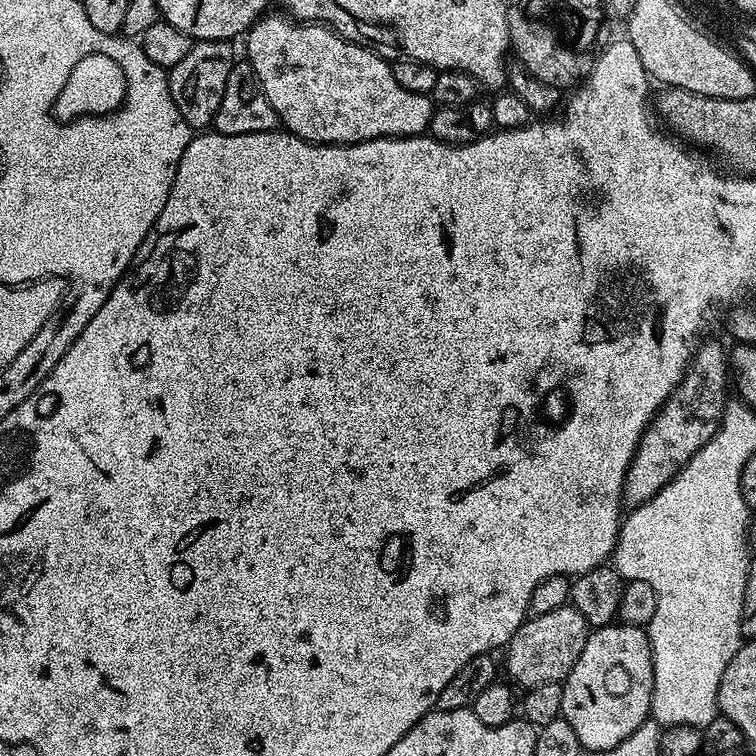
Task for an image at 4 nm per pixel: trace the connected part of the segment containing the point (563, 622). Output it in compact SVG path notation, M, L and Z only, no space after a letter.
M571 606L525 619L523 626L513 634L506 646L507 679L513 685L521 684L524 690L543 684L560 684L570 674L574 662L578 662L582 646L586 646L588 641L589 631L586 618L582 618L582 614Z

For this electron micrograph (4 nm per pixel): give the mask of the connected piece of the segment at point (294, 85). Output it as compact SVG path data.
M265 14L248 29L246 39L243 41L244 48L248 51L246 63L254 70L256 80L260 83L262 94L266 94L266 102L270 102L270 106L274 106L274 114L278 114L280 124L294 136L301 136L303 140L309 140L311 144L357 144L358 142L366 142L367 140L377 140L378 138L386 138L387 136L418 136L428 131L428 123L434 111L434 101L431 96L423 96L422 94L414 94L404 87L398 86L398 82L392 73L392 65L384 57L379 56L377 52L373 52L370 48L363 48L361 44L349 44L347 40L343 40L338 33L332 31L331 28L317 24L315 22L297 22L287 15L272 16L273 14Z

